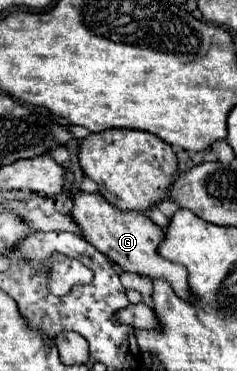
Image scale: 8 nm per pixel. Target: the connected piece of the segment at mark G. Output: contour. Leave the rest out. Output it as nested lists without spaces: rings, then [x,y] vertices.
[[[78,193],[72,199],[72,209],[70,209],[72,219],[80,227],[82,237],[92,243],[100,253],[104,253],[112,263],[120,265],[124,271],[148,275],[148,277],[162,277],[168,279],[174,291],[182,297],[190,297],[188,283],[186,283],[186,267],[170,263],[162,259],[156,249],[158,243],[162,241],[162,229],[154,225],[144,213],[140,211],[120,211],[116,205],[112,205],[108,199],[104,199],[100,193]]]

